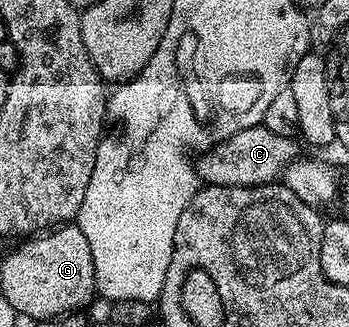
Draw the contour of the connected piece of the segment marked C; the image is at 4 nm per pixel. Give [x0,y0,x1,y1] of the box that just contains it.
[198,124,298,186]

